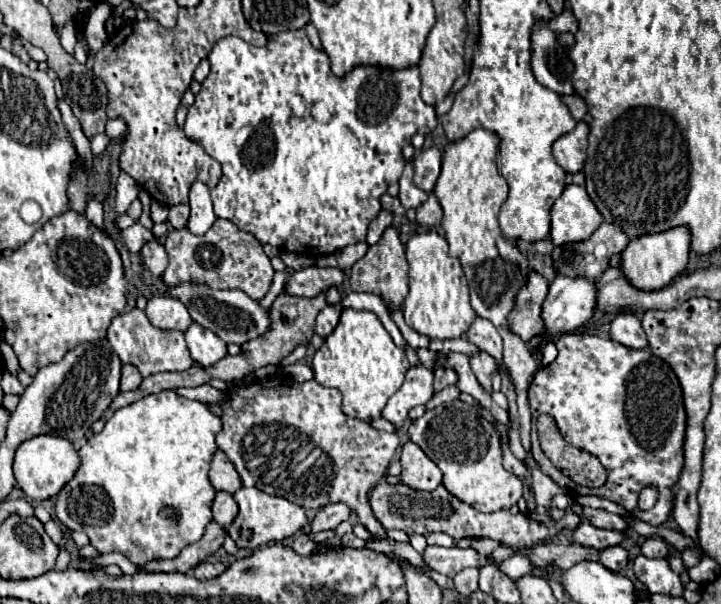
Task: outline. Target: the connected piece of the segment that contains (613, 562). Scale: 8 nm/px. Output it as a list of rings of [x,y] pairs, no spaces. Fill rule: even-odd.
[[[620,545],[606,547],[606,549],[600,551],[600,563],[602,563],[606,569],[618,573],[618,571],[622,571],[622,569],[626,567],[626,563],[628,563],[628,553],[626,553],[626,549],[620,547]]]

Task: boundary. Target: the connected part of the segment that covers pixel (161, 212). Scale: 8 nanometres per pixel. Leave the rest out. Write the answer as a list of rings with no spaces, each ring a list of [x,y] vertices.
[[[154,201],[154,203],[152,203],[152,213],[150,213],[150,217],[152,217],[154,223],[164,223],[164,221],[168,219],[168,207]]]

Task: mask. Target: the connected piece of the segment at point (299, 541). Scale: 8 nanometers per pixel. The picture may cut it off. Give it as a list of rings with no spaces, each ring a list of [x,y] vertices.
[[[298,533],[298,535],[296,535],[296,541],[292,541],[290,547],[292,547],[296,553],[300,553],[300,555],[310,555],[310,553],[314,553],[314,551],[318,549],[318,543],[312,541],[306,533]]]

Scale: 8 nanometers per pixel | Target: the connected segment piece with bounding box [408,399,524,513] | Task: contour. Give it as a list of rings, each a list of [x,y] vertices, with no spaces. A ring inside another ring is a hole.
[[[458,399],[452,403],[442,403],[436,409],[428,409],[420,419],[412,421],[412,425],[408,427],[408,435],[410,441],[414,441],[440,467],[440,471],[444,473],[444,487],[460,501],[472,505],[474,509],[482,513],[494,513],[500,509],[510,509],[522,497],[524,483],[514,473],[502,467],[502,447],[494,427],[474,407],[466,405],[464,401]]]

